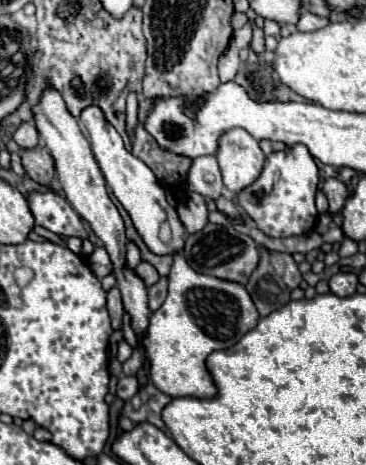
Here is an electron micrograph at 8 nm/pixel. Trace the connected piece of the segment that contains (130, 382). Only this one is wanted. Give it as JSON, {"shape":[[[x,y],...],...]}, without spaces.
{"shape":[[[121,376],[117,382],[117,396],[121,400],[129,400],[137,392],[137,388],[139,388],[139,384],[137,384],[135,376]]]}

